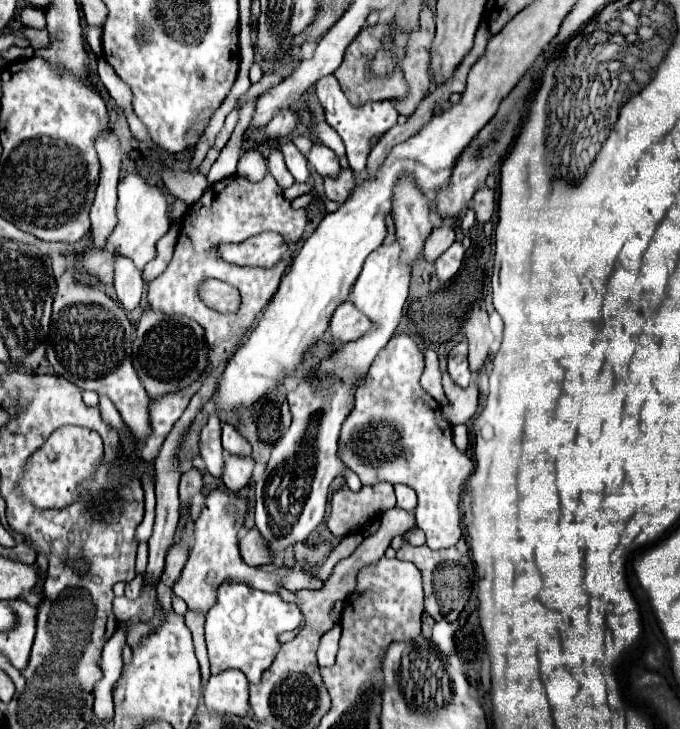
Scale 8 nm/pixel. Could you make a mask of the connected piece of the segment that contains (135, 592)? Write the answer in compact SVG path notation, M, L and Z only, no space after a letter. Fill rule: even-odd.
M137 574L135 580L127 584L127 589L125 589L125 596L127 598L134 600L139 596L142 584L144 582L142 580L143 575Z

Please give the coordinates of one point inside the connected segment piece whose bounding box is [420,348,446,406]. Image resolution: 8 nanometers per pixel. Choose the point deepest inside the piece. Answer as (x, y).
(431, 380)

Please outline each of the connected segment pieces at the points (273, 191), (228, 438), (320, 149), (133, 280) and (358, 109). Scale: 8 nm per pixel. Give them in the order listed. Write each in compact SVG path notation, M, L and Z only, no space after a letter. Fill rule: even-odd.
M238 174L212 184L202 194L202 198L188 208L184 222L180 226L178 244L174 248L170 264L158 278L154 278L148 284L150 308L160 310L164 314L184 314L196 320L206 330L206 342L210 346L210 366L220 368L222 364L226 364L228 356L236 350L240 338L246 334L248 328L252 328L256 316L278 290L282 272L286 270L290 256L286 254L276 268L240 268L212 256L212 248L216 248L222 242L244 242L250 236L274 230L292 244L294 252L296 242L304 234L304 226L306 212L294 210L290 206L290 202L280 194L280 186L270 174L266 174L266 178L256 184L244 180ZM206 278L220 278L222 282L228 282L230 286L240 290L242 304L236 314L220 314L216 310L206 308L206 304L198 296L198 284Z
M228 422L222 424L222 446L230 454L240 454L240 456L252 454L250 442L232 424L228 424Z
M314 142L314 146L308 152L308 164L320 174L320 176L336 176L340 170L338 156L324 144Z
M118 256L114 262L114 292L118 302L128 310L136 310L140 306L140 298L144 292L142 272L132 264L132 260Z
M324 76L316 82L316 96L322 102L322 108L326 112L326 122L340 134L344 146L346 146L346 158L350 162L350 168L356 174L362 174L366 170L366 160L372 148L372 140L376 136L382 136L388 132L396 120L398 120L398 110L394 108L392 102L366 102L362 106L354 106L346 94L340 90L338 80L334 76Z

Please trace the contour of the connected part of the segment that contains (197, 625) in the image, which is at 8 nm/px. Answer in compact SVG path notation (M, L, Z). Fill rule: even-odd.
M188 609L184 618L185 623L192 634L194 648L196 648L196 658L198 658L198 662L200 662L202 684L206 684L208 678L210 678L208 656L206 656L206 644L204 644L204 620L206 620L206 616L200 616L198 612L193 612Z

